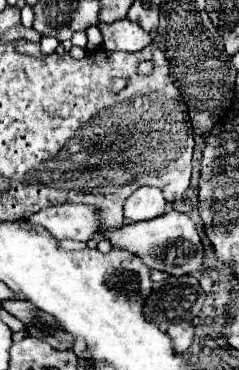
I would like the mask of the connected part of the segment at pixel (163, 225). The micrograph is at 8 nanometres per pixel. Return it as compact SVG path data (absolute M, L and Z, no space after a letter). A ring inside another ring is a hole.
M169 210L165 212L163 216L157 216L153 220L147 220L147 222L135 222L135 224L125 224L117 230L107 230L103 232L103 238L109 240L115 248L123 248L123 250L129 250L131 254L139 256L149 268L153 270L161 270L161 272L167 272L167 274L175 274L175 276L183 276L183 274L195 274L197 270L201 270L201 260L203 260L203 244L199 240L199 234L195 230L195 224L189 216L177 212L177 210ZM173 242L189 242L193 246L193 254L187 258L185 264L179 264L177 268L175 266L167 266L163 256L165 256L165 248Z

